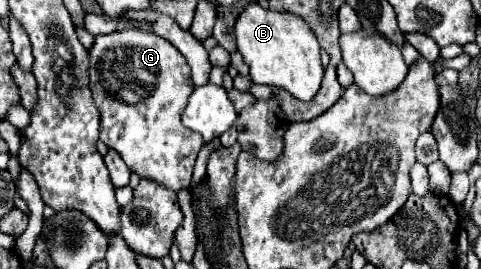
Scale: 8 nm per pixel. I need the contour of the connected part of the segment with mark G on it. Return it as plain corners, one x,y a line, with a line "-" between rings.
122,29
96,37
88,59
90,89
100,111
100,141
118,151
138,177
152,179
172,191
186,189
202,147
200,135
192,135
180,121
184,103
194,91
184,55
158,35

